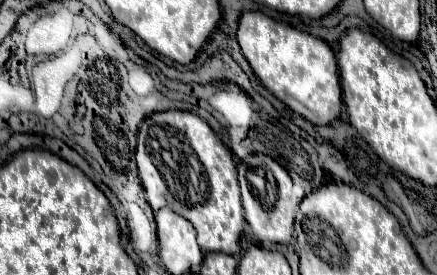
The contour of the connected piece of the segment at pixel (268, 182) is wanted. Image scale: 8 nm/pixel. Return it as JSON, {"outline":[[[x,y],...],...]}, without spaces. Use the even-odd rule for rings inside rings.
{"outline":[[[249,154],[245,160],[239,160],[237,170],[239,170],[239,186],[243,194],[245,220],[249,222],[255,240],[289,244],[293,238],[295,210],[299,206],[299,202],[293,196],[293,180],[289,172],[265,154]]]}

